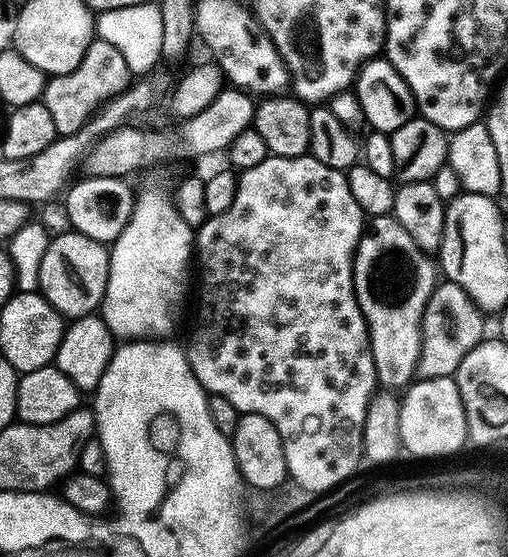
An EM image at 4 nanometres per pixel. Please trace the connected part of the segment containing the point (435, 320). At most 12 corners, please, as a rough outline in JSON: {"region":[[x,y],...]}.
{"region":[[439,283],[424,310],[417,375],[453,377],[484,339],[483,309]]}

